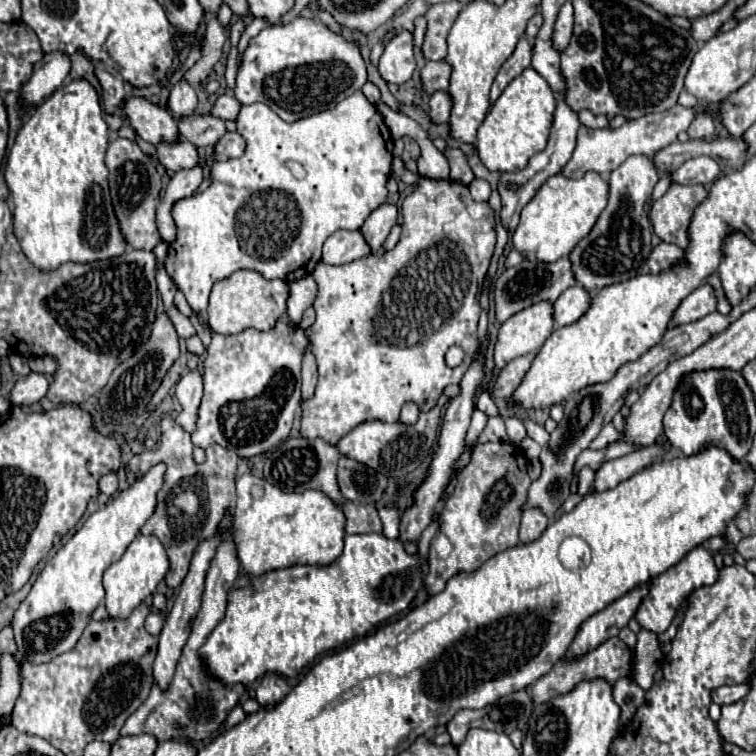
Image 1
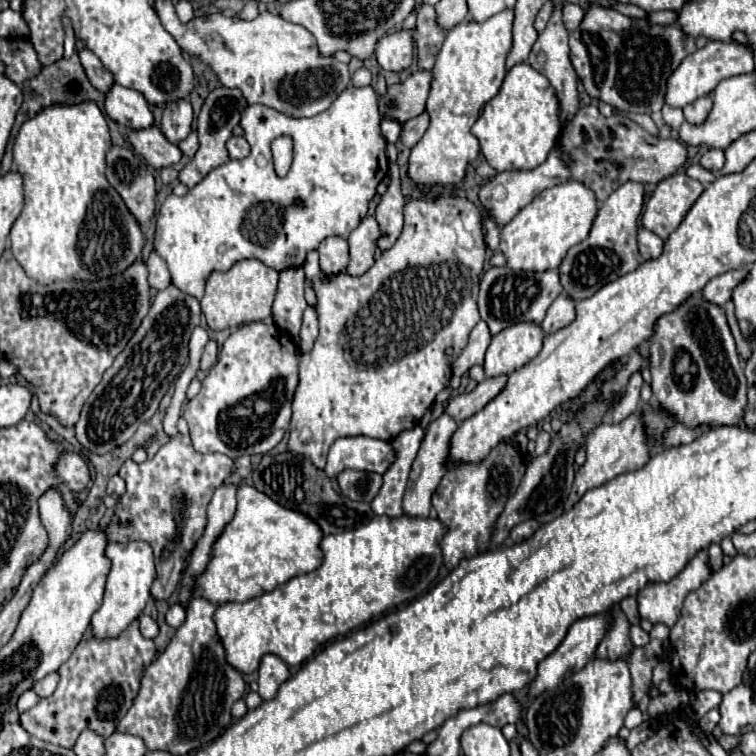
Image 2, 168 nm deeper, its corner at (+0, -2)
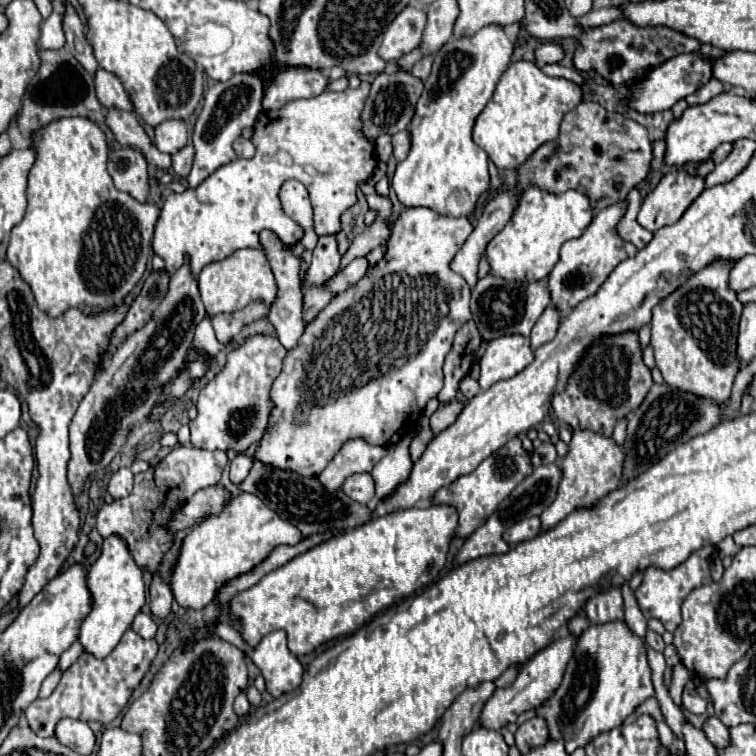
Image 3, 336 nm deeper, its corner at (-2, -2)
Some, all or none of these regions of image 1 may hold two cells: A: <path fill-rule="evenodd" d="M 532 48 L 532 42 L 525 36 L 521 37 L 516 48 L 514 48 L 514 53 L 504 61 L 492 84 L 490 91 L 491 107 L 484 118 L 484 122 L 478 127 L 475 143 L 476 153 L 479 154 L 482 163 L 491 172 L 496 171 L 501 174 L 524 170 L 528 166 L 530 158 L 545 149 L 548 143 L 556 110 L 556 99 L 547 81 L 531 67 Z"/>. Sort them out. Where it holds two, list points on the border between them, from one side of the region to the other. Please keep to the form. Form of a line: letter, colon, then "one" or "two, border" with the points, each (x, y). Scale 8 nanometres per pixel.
A: two, border (530, 67), (528, 66), (518, 74), (501, 91), (493, 101), (493, 104)

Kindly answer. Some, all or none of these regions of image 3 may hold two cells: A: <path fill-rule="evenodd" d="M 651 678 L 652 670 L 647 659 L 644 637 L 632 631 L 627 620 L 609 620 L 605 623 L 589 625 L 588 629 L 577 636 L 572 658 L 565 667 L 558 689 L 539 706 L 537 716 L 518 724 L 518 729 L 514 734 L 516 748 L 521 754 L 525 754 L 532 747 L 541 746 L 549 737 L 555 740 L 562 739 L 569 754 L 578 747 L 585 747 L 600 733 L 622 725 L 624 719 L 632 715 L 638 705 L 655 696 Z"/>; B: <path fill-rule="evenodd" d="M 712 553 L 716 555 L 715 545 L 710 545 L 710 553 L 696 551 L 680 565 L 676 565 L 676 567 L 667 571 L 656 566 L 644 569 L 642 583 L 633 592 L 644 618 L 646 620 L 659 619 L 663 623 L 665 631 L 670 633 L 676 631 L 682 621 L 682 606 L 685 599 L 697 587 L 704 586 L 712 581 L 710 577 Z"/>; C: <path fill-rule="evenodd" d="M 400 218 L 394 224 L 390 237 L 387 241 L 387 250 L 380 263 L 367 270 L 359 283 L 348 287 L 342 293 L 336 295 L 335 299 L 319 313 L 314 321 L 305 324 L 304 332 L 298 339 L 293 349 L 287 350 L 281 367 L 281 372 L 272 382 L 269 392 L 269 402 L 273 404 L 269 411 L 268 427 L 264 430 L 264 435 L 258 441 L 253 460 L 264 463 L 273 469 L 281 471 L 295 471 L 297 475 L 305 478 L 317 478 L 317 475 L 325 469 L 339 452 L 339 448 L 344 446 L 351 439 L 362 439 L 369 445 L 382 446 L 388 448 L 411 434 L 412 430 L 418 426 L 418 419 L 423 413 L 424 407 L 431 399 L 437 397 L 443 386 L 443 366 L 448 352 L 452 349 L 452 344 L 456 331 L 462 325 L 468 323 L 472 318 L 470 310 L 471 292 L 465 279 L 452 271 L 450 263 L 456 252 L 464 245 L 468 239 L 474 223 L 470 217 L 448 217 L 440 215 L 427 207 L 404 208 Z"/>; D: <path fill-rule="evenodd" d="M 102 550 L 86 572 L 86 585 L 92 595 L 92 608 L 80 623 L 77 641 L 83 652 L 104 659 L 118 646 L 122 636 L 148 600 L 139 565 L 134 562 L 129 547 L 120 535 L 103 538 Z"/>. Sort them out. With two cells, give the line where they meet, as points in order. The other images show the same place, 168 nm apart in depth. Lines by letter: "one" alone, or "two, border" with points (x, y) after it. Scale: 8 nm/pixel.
A: two, border (537, 716), (541, 716), (546, 721), (550, 736)
B: one
C: one
D: one

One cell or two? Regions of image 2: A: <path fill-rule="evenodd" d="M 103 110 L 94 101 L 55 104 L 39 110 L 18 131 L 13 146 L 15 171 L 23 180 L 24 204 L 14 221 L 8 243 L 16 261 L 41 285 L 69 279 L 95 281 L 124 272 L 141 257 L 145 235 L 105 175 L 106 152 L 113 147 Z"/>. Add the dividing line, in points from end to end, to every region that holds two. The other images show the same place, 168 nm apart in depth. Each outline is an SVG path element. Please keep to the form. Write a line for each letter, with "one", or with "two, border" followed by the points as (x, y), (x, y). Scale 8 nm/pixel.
A: one

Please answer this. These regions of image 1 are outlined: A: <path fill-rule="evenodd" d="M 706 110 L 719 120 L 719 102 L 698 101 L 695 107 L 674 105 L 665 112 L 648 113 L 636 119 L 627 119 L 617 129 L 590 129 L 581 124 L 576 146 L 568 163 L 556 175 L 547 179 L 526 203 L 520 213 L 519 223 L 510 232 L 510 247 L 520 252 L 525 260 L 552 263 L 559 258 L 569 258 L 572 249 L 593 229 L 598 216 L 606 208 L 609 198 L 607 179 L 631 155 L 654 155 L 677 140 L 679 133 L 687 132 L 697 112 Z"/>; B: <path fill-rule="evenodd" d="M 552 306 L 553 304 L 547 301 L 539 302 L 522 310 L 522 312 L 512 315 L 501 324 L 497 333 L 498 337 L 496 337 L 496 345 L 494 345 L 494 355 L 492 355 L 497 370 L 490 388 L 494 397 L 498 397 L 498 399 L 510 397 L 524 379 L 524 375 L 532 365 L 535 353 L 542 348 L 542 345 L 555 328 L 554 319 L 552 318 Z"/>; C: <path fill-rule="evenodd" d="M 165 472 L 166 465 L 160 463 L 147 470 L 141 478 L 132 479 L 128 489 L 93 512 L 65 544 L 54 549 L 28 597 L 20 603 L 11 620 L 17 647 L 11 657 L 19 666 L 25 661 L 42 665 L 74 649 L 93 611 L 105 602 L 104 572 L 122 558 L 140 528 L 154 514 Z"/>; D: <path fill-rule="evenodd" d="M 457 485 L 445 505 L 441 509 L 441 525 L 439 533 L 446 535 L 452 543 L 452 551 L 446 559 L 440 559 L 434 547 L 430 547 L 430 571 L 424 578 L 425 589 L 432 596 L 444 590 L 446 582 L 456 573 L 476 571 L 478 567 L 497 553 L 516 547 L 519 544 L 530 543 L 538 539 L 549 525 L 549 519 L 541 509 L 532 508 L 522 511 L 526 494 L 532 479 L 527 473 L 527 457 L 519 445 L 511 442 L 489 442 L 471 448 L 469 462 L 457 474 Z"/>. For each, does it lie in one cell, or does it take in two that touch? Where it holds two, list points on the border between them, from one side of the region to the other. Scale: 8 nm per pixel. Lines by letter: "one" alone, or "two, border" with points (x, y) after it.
A: two, border (559, 172), (567, 177), (577, 178), (589, 170), (593, 170), (606, 179)
B: two, border (534, 354), (530, 352), (516, 356), (497, 371)
C: one
D: two, border (523, 511), (518, 525), (519, 543)

